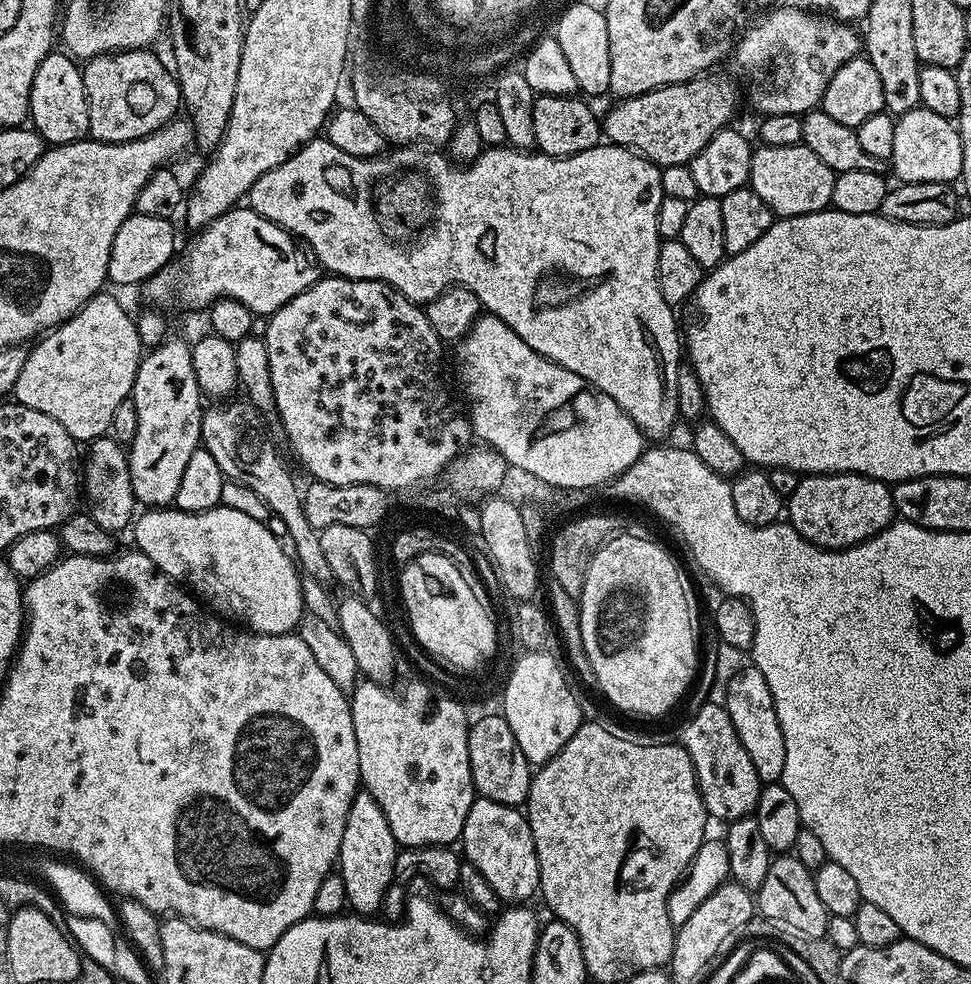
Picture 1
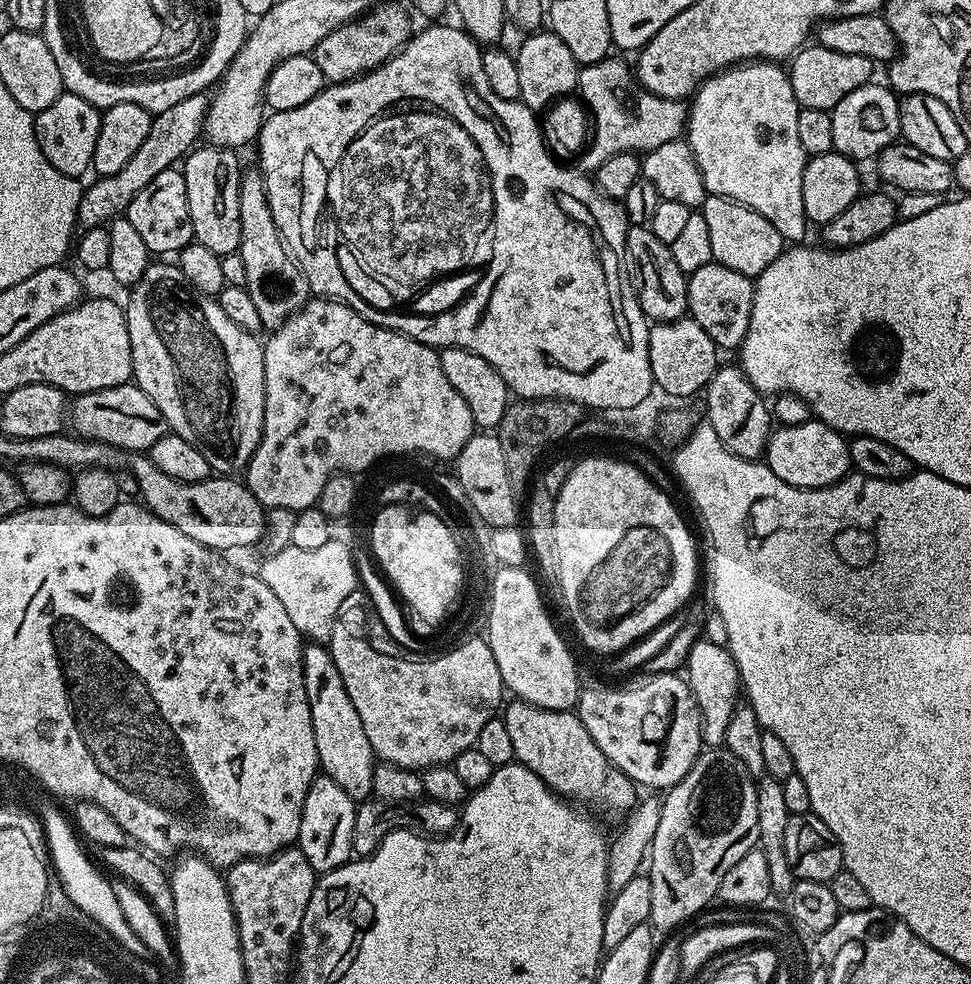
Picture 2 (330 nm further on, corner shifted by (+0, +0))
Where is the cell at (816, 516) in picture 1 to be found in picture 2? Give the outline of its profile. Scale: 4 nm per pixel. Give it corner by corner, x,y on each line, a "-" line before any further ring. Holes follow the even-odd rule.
815,418
802,422
801,425
777,427
768,437
766,468
779,480
786,482
789,488
825,488
838,483
843,476
849,475
852,459
848,453
848,440
841,433
835,432
830,426
826,426
821,420

